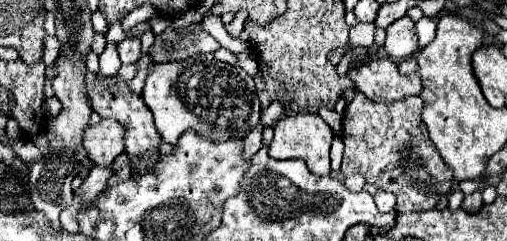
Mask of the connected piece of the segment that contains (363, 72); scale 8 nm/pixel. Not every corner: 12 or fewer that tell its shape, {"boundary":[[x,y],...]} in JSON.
{"boundary":[[392,59],[350,71],[358,91],[394,103],[422,91],[420,75],[400,75]]}

